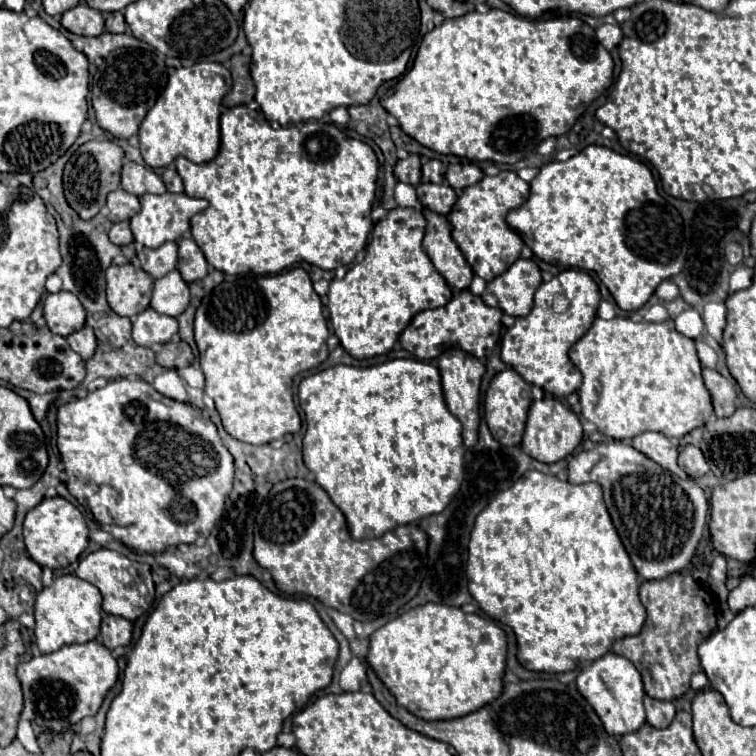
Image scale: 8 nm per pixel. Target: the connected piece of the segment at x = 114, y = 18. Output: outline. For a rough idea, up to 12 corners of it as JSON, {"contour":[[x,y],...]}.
{"contour":[[120,11],[104,13],[106,31],[124,33],[126,21]]}

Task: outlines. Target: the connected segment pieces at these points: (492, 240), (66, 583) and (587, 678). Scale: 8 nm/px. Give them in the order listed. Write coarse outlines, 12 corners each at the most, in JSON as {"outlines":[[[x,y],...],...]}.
{"outlines":[[[512,171],[464,189],[448,219],[474,275],[492,281],[524,241],[506,215],[530,195]],[[60,575],[36,595],[36,645],[96,639],[98,587]],[[608,652],[576,677],[612,737],[646,723],[642,677]]]}

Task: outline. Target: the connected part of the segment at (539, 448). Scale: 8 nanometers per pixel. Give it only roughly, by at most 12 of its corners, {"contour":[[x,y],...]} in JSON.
{"contour":[[554,397],[528,411],[522,451],[542,463],[568,457],[582,423]]}

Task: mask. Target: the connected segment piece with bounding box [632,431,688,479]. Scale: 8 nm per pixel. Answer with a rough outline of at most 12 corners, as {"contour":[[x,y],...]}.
{"contour":[[640,433],[632,447],[686,479],[678,447],[662,433]]}

